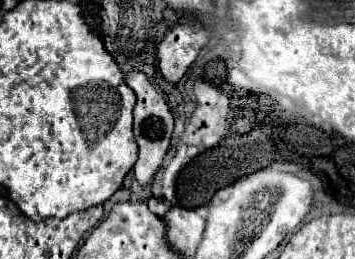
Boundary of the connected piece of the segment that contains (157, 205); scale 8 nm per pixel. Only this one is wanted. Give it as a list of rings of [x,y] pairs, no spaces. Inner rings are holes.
[[[152,197],[152,199],[148,201],[148,207],[150,207],[152,213],[156,213],[158,217],[162,217],[162,215],[172,207],[172,203],[166,201],[166,199],[156,199],[156,197]]]

